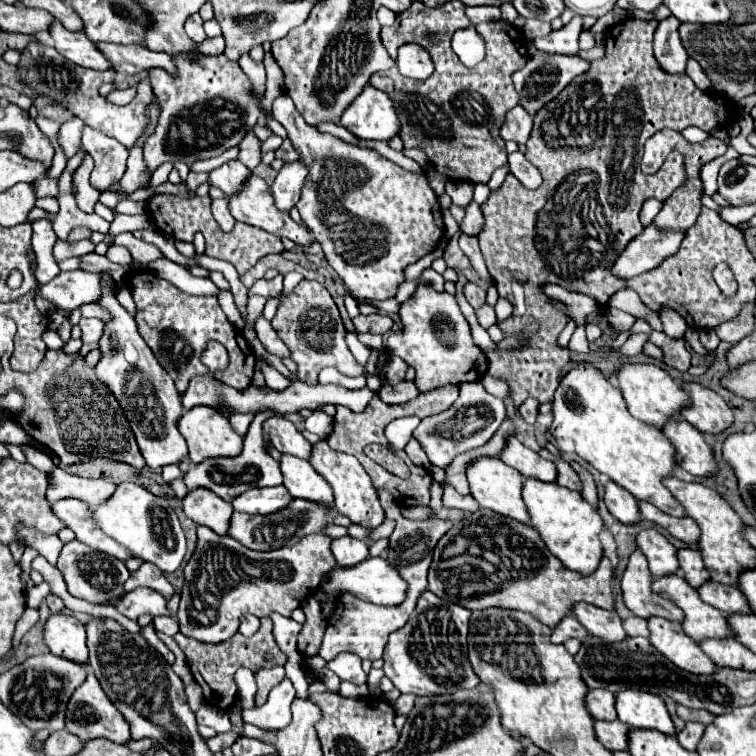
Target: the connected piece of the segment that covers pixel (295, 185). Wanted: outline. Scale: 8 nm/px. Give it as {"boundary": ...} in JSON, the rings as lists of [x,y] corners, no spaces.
{"boundary":[[[300,161],[286,163],[282,167],[282,171],[276,175],[270,187],[276,209],[280,209],[282,213],[288,213],[292,207],[296,207],[306,175],[308,175],[308,169]]]}

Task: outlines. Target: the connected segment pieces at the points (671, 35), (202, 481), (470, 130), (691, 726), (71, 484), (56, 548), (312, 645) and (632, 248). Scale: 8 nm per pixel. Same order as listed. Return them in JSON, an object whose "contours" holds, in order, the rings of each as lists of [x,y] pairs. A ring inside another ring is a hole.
{"contours":[[[[676,17],[662,19],[654,33],[654,55],[660,63],[660,67],[668,73],[684,73],[686,69],[686,51],[678,37],[678,25],[680,21]]],[[[262,411],[252,419],[252,423],[248,427],[248,433],[244,437],[244,449],[242,449],[240,455],[236,455],[236,457],[214,457],[214,459],[202,461],[198,465],[192,465],[190,471],[186,471],[186,473],[182,473],[178,465],[164,465],[164,469],[162,469],[164,481],[170,483],[174,479],[182,479],[188,485],[188,489],[206,487],[206,489],[214,491],[218,497],[222,497],[224,501],[232,501],[232,497],[244,493],[250,487],[276,487],[276,485],[282,485],[280,467],[268,455],[268,451],[264,449],[262,423],[264,423],[264,419],[268,419],[272,415],[274,415],[274,411]]],[[[412,1],[410,9],[400,13],[394,27],[382,27],[380,37],[392,59],[396,57],[396,49],[404,43],[422,45],[436,67],[434,75],[428,77],[428,81],[416,81],[400,73],[374,73],[370,81],[392,99],[400,117],[400,139],[406,149],[422,149],[432,167],[446,179],[488,183],[492,173],[506,163],[506,149],[498,131],[506,111],[518,105],[510,75],[526,65],[528,49],[522,31],[514,25],[504,21],[480,23],[476,31],[484,33],[488,53],[482,63],[468,69],[450,47],[454,31],[464,27],[470,27],[464,3],[448,1],[446,5],[430,9],[420,1]],[[428,33],[432,33],[434,39],[430,39]]],[[[686,723],[686,727],[676,735],[678,743],[684,747],[684,749],[690,749],[694,751],[698,741],[702,739],[702,733],[704,733],[704,725],[702,723]]],[[[56,467],[48,475],[46,499],[54,503],[62,497],[76,497],[80,501],[86,501],[90,507],[96,507],[98,503],[108,499],[112,491],[114,491],[114,483],[106,479],[84,479],[84,477],[70,475],[64,469]]],[[[17,525],[17,539],[25,542],[28,547],[37,550],[53,565],[56,564],[56,559],[58,559],[64,545],[56,535],[44,535],[38,530],[24,525]]],[[[310,595],[308,601],[304,601],[302,611],[306,613],[306,621],[302,625],[302,631],[298,633],[298,651],[302,657],[312,657],[320,649],[320,641],[326,629],[326,619],[320,611],[320,601],[316,595]]],[[[648,225],[638,237],[634,237],[624,253],[618,255],[616,263],[612,265],[612,275],[618,279],[632,279],[644,271],[654,269],[660,265],[662,259],[674,255],[680,247],[684,233],[672,231],[658,231],[654,225]]]]}

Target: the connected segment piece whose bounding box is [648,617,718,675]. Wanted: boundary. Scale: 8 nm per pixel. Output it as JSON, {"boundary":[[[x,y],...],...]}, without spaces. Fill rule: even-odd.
{"boundary":[[[648,617],[648,629],[652,647],[666,659],[670,659],[676,667],[696,675],[710,675],[718,669],[714,661],[708,659],[706,653],[698,647],[698,643],[682,631],[680,623],[672,623],[660,617]]]}

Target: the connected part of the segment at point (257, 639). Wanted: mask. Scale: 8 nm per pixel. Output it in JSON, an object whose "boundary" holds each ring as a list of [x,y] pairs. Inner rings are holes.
{"boundary":[[[262,617],[260,619],[262,625],[260,629],[252,635],[252,637],[244,637],[242,633],[236,633],[234,637],[230,637],[226,643],[212,643],[212,645],[204,645],[202,641],[192,641],[190,637],[184,637],[182,633],[174,635],[174,641],[180,645],[180,649],[186,655],[188,667],[196,679],[196,683],[202,687],[204,691],[204,699],[220,709],[228,709],[234,701],[236,701],[236,683],[234,683],[234,673],[238,667],[248,667],[252,671],[258,671],[264,665],[284,665],[286,657],[284,653],[278,649],[274,637],[272,637],[272,621],[270,617]],[[266,655],[272,655],[272,659],[266,659]]]}

